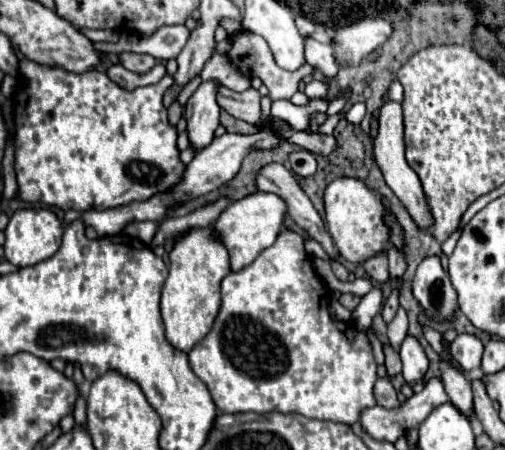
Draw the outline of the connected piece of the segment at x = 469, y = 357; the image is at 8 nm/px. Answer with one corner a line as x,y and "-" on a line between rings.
458,334
456,340
450,344
452,348
452,356
458,360
458,364
464,370
474,370
480,368
480,360
482,360
482,352
484,352
484,344
478,336
474,334

